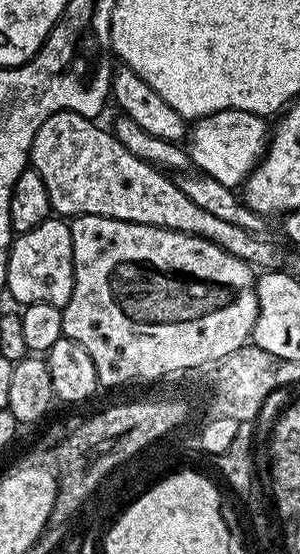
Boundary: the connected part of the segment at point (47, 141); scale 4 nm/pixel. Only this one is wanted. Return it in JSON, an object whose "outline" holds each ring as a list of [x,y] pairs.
{"outline":[[[58,111],[43,122],[41,129],[37,129],[33,137],[29,163],[37,173],[41,173],[41,181],[45,181],[45,190],[49,193],[51,210],[56,216],[100,215],[130,223],[153,225],[213,241],[233,257],[245,261],[252,269],[279,269],[284,266],[283,251],[273,240],[265,239],[262,234],[255,234],[240,225],[213,217],[208,210],[195,205],[181,191],[178,182],[170,174],[154,167],[152,163],[141,161],[141,157],[133,157],[133,153],[129,153],[129,149],[125,149],[125,145],[121,145],[121,141],[117,141],[117,137],[108,128],[106,131],[105,128],[98,127],[99,125],[96,120],[86,119],[84,115],[72,111]]]}

